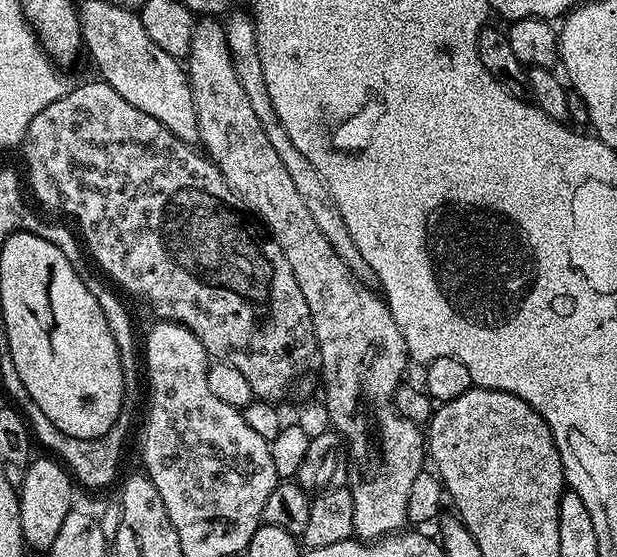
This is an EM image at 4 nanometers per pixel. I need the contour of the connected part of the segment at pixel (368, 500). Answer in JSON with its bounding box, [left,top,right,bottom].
[185,17,425,541]

